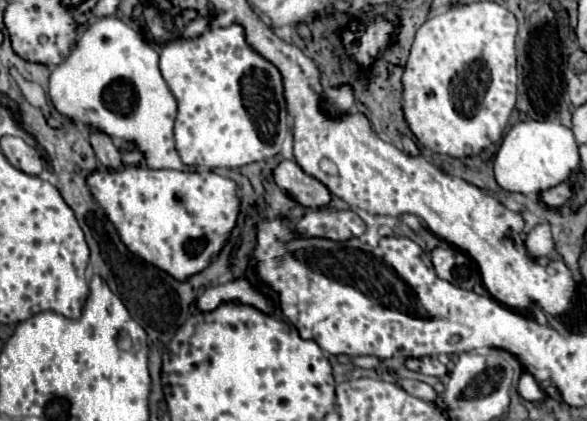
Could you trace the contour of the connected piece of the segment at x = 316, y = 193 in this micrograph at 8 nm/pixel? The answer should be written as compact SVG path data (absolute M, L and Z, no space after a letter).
M280 161L272 169L274 183L304 207L324 207L330 201L330 191L314 177L306 175L294 161Z

